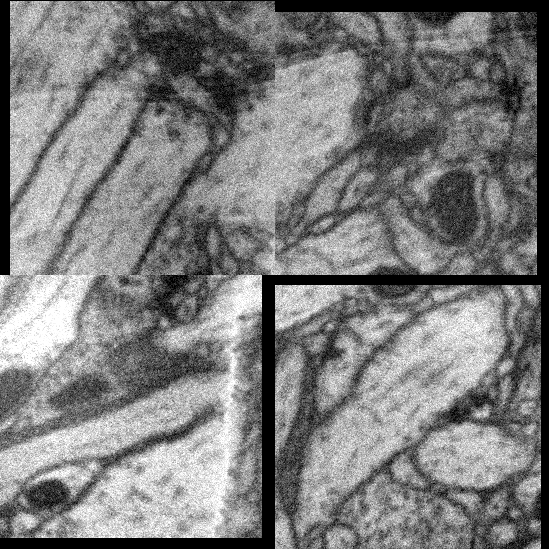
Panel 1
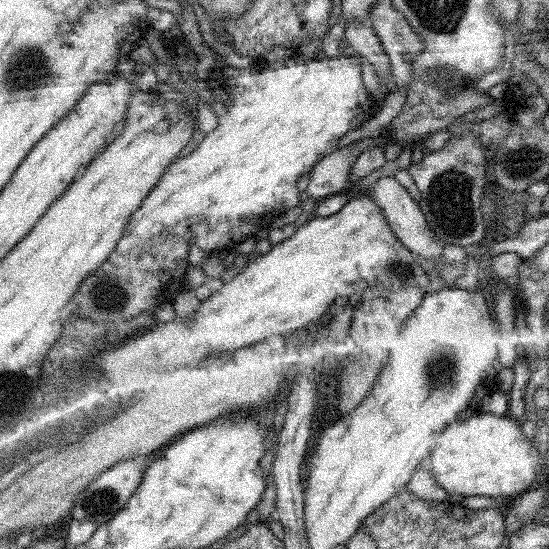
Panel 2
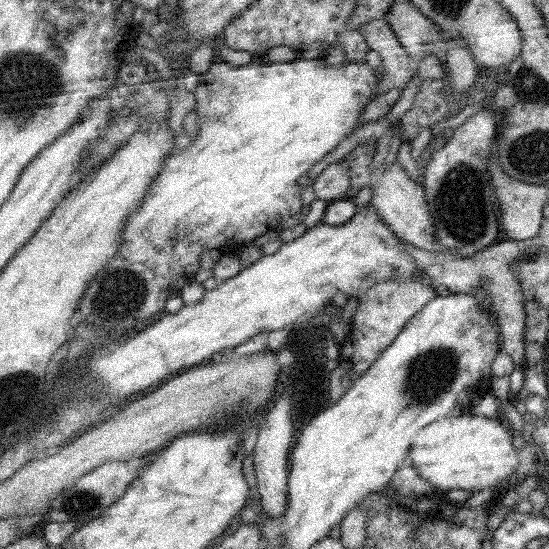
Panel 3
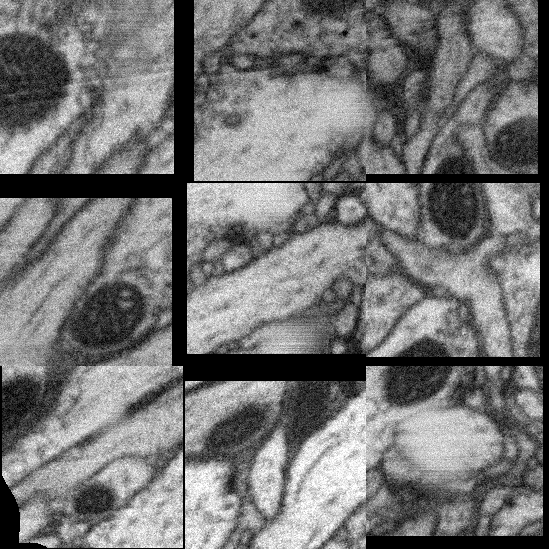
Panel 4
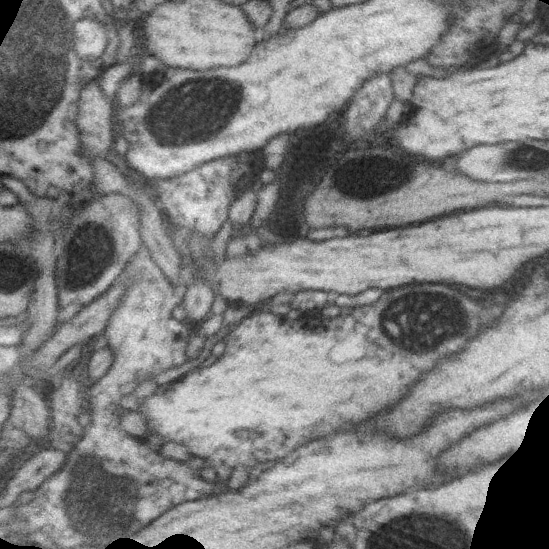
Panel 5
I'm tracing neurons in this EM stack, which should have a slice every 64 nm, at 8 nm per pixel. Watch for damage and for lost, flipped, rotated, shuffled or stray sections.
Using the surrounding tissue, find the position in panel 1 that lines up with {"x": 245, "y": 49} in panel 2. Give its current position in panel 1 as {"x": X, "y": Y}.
{"x": 247, "y": 55}

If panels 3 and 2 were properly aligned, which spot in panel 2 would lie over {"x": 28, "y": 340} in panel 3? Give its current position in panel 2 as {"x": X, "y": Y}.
{"x": 12, "y": 340}

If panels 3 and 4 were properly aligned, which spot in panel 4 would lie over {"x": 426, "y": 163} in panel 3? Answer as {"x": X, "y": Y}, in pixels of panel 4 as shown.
{"x": 417, "y": 156}

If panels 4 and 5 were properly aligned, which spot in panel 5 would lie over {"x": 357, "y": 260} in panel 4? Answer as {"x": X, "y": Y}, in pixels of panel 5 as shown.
{"x": 215, "y": 256}

